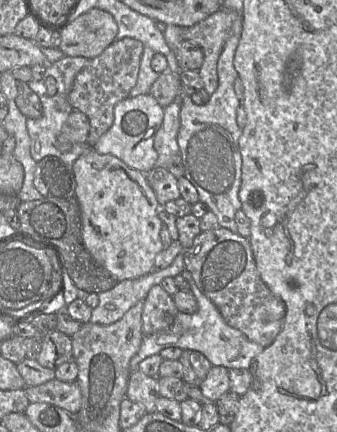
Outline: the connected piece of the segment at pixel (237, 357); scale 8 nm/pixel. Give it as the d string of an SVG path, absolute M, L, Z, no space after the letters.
M184 269L181 275L189 283L190 291L198 302L197 312L192 314L178 312L169 327L150 335L143 335L140 349L130 360L131 372L138 369L138 364L142 360L151 355L159 354L166 347L179 347L183 350L199 351L213 366L249 370L252 360L264 350L264 347L250 341L241 331L226 323L217 307L197 287L188 270Z

